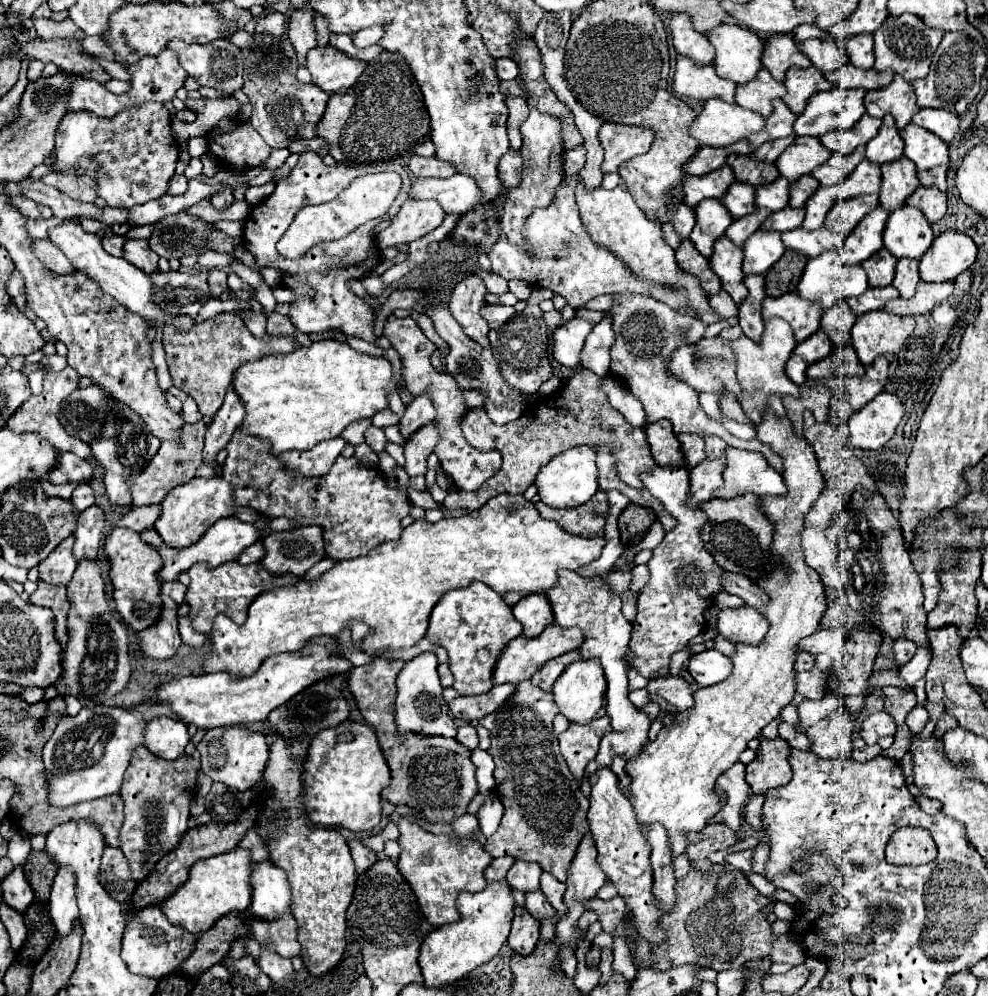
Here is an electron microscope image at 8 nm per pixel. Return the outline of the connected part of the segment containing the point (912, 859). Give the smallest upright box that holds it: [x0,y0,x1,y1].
[886,828,936,866]

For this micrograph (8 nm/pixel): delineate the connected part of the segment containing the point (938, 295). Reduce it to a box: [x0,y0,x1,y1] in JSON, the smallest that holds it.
[884,280,952,316]

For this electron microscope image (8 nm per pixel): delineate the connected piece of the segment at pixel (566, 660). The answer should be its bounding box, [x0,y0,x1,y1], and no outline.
[532,650,582,692]

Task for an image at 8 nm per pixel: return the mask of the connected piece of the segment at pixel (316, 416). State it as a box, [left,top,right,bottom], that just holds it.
[232,340,400,454]

